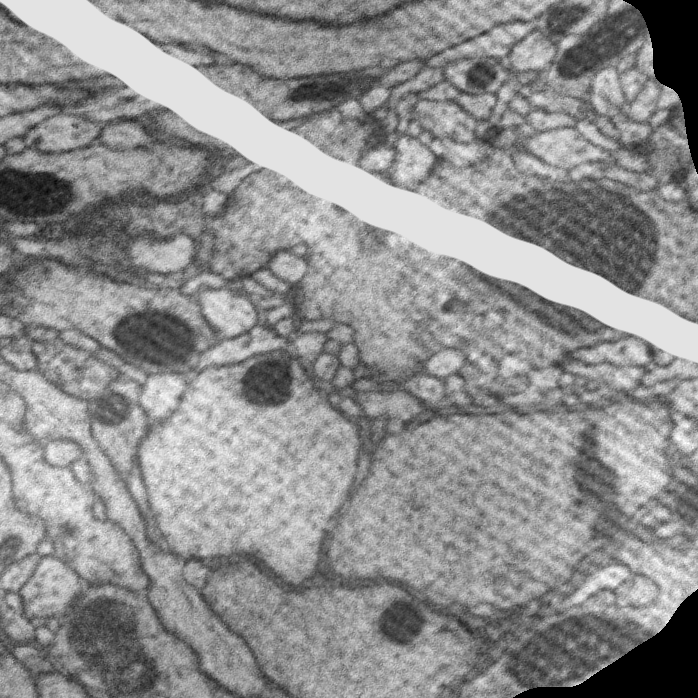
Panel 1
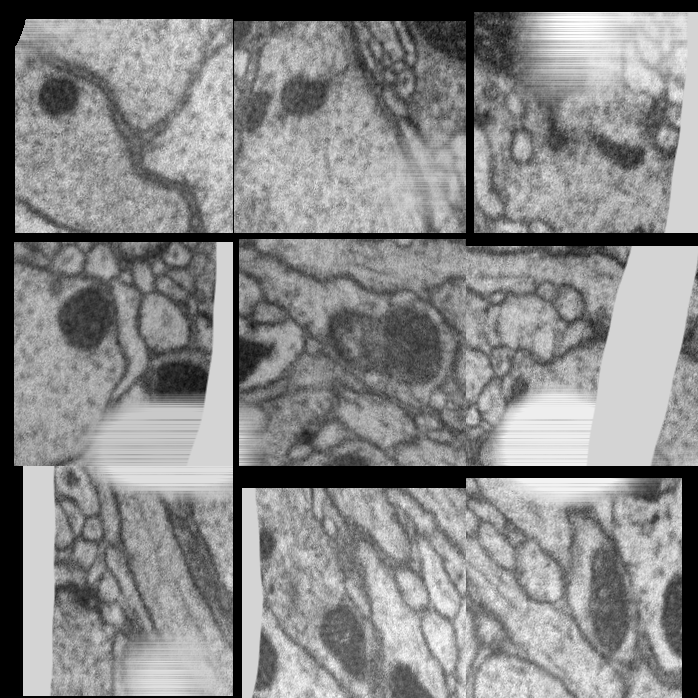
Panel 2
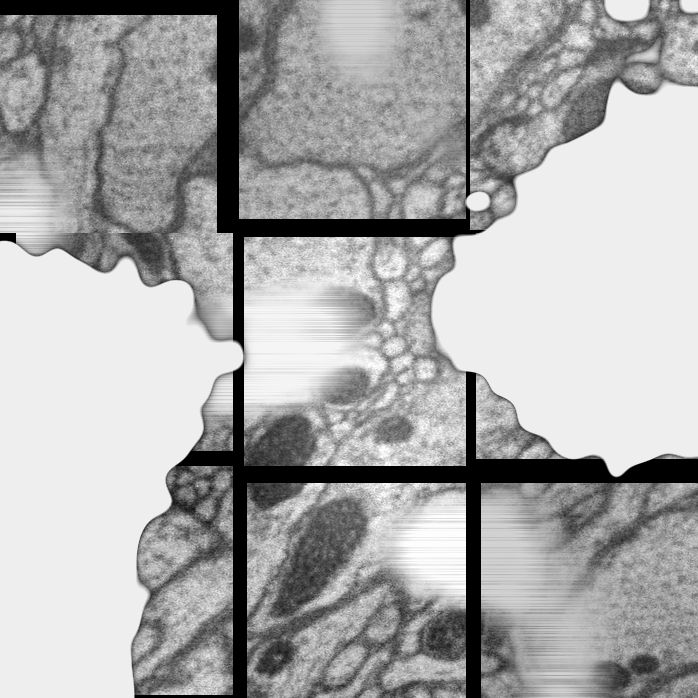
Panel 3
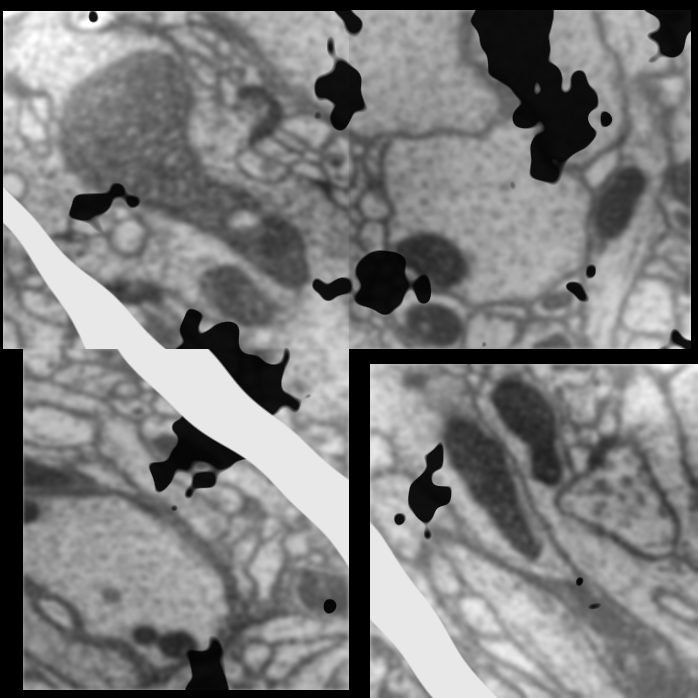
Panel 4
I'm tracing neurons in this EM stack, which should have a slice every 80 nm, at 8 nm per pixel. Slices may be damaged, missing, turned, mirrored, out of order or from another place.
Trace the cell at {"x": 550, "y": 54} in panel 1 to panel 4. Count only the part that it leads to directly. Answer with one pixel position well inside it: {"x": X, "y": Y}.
{"x": 42, "y": 354}

